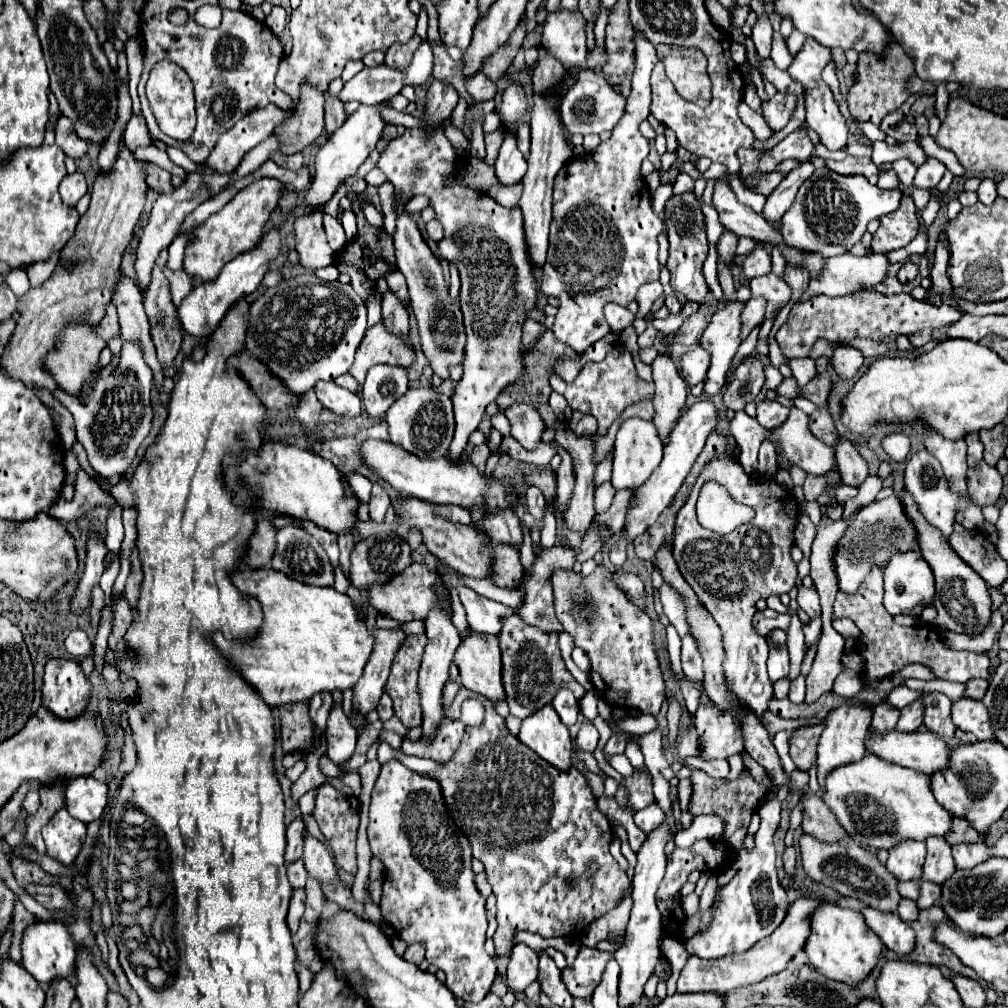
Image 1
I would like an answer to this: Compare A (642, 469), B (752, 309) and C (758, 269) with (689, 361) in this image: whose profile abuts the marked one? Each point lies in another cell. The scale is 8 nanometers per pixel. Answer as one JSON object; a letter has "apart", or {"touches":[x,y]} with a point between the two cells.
{"A":"apart","B":"apart","C":"apart"}

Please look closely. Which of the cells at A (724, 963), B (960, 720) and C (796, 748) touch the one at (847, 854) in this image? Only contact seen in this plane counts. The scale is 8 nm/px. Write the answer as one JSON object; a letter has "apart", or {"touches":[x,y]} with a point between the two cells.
{"A":{"touches":[856,898]},"B":"apart","C":"apart"}

